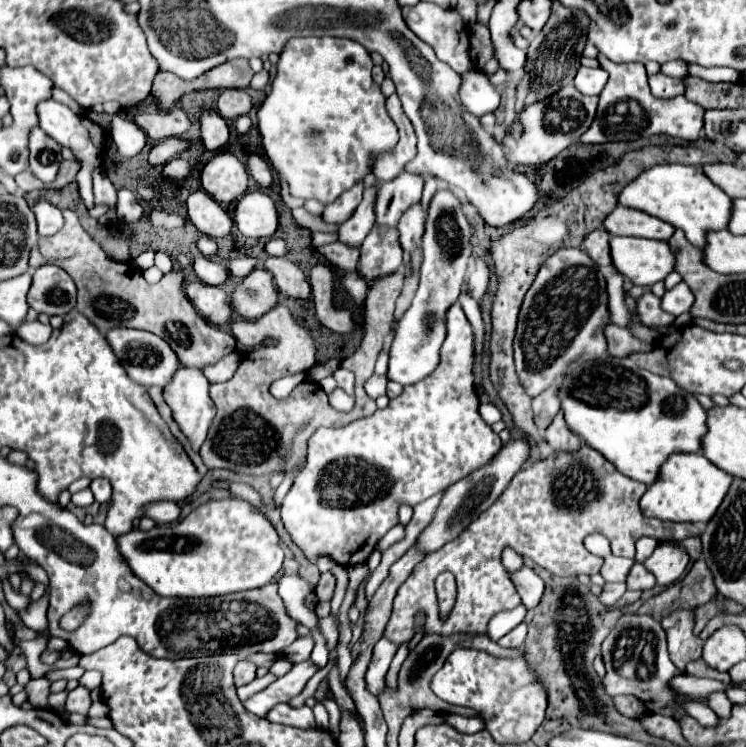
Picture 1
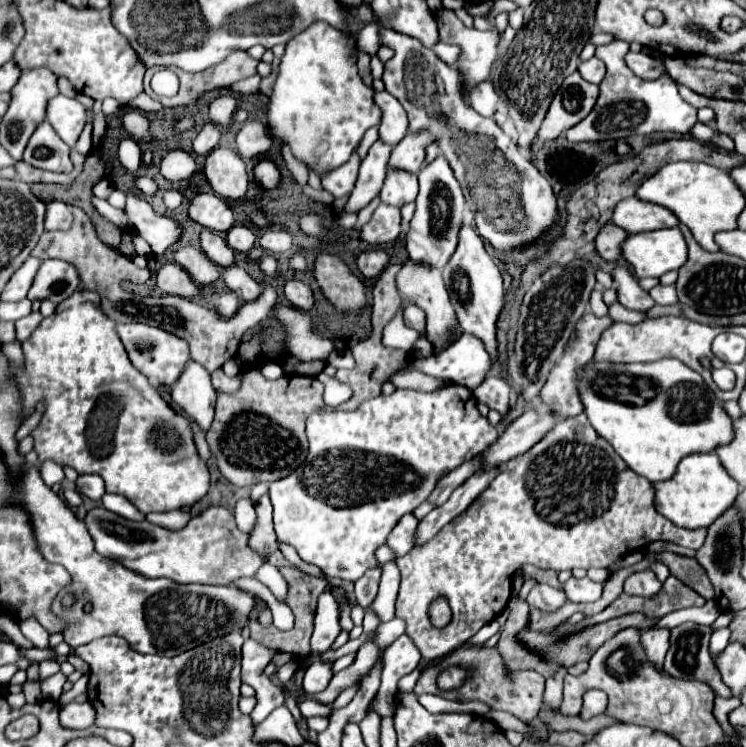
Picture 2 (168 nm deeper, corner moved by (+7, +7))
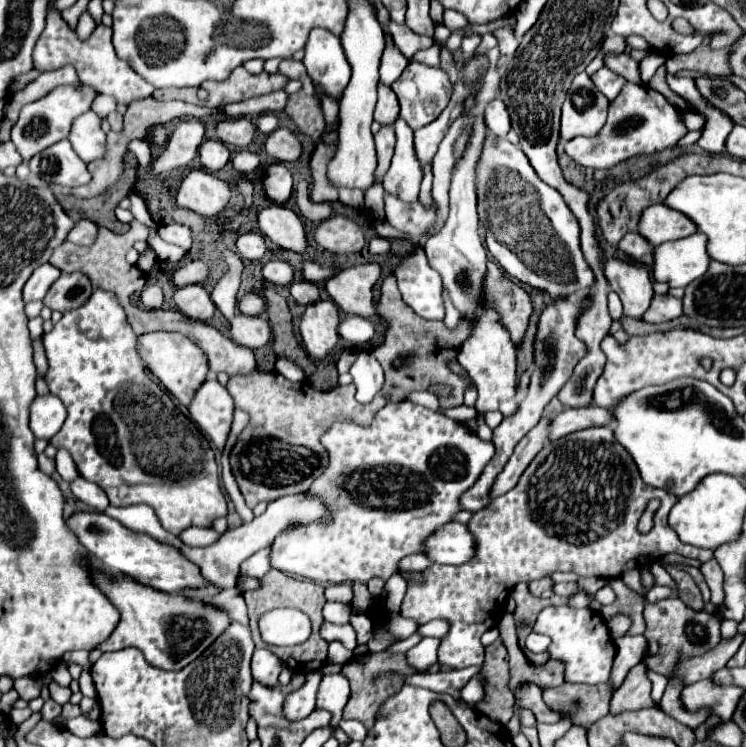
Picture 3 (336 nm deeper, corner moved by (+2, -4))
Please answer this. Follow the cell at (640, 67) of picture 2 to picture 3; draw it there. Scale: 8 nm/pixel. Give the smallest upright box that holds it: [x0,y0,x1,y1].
[605,53,641,85]

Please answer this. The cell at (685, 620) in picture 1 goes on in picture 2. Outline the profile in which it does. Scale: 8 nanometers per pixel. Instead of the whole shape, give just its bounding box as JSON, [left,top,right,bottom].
[642,628,670,668]

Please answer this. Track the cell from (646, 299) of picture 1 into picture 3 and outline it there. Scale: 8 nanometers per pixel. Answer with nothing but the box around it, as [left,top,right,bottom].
[605,257,653,319]

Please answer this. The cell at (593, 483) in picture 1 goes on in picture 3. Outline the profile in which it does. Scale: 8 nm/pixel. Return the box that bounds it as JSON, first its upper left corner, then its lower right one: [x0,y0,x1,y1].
[401,425,713,669]

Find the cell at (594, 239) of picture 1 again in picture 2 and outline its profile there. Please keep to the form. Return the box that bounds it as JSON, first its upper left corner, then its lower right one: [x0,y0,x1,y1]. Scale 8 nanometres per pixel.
[594,222,628,260]

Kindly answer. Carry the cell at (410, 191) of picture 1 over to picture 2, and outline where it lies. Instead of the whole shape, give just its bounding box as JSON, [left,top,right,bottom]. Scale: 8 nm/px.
[388,132,430,174]

